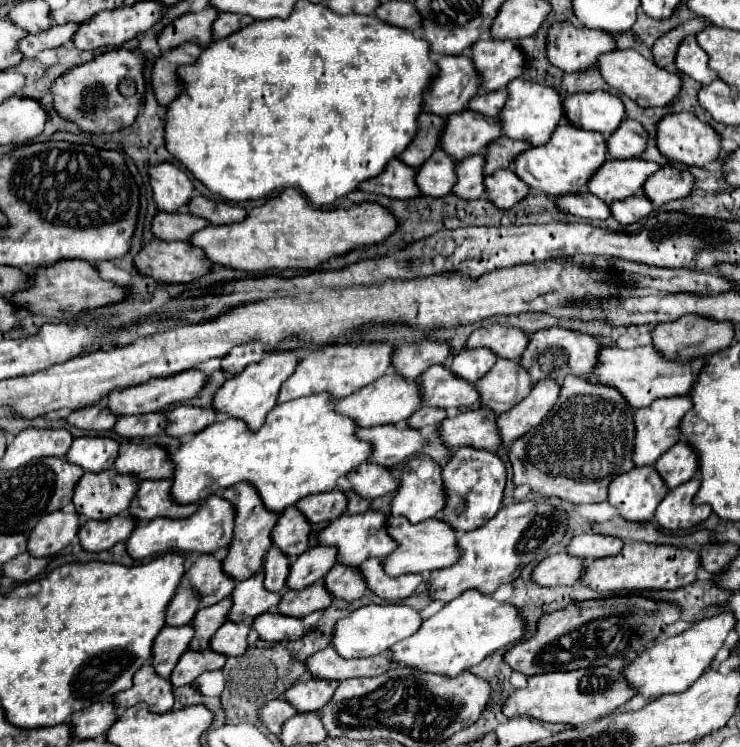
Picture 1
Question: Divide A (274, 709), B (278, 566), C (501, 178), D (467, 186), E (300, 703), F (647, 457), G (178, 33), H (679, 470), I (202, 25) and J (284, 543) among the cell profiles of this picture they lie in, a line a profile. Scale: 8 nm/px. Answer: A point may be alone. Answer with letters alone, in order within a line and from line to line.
A
B
C
D
E
F
G I
H
J

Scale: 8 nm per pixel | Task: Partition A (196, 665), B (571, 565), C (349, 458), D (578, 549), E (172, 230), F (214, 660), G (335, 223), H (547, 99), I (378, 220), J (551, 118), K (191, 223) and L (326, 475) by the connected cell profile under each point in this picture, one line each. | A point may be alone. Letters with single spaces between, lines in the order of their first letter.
A F
B
C L
D
E K
G I
H J

